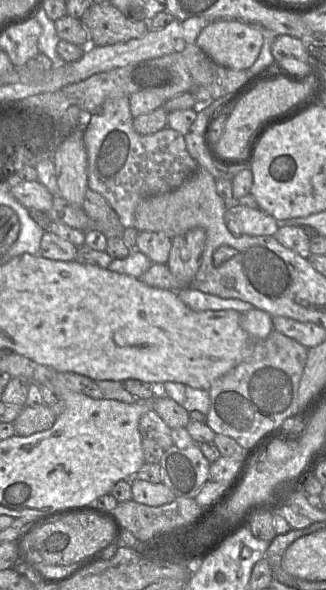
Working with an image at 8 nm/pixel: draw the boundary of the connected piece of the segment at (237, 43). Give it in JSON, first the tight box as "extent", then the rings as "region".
{"extent":[196,19,264,70],"region":[[[218,19],[200,32],[196,44],[217,64],[248,70],[258,59],[264,39],[259,26],[234,19]]]}

